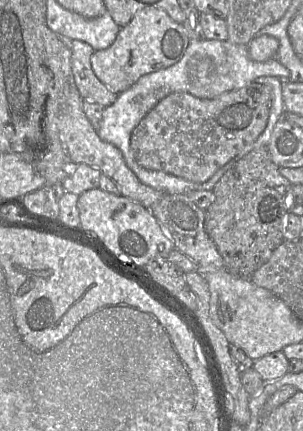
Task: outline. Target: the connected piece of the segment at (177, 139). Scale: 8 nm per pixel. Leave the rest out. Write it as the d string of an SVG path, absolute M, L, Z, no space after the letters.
M257 82L211 99L172 92L158 101L136 125L130 147L137 163L145 169L205 182L260 136L267 125L272 102L272 88Z

